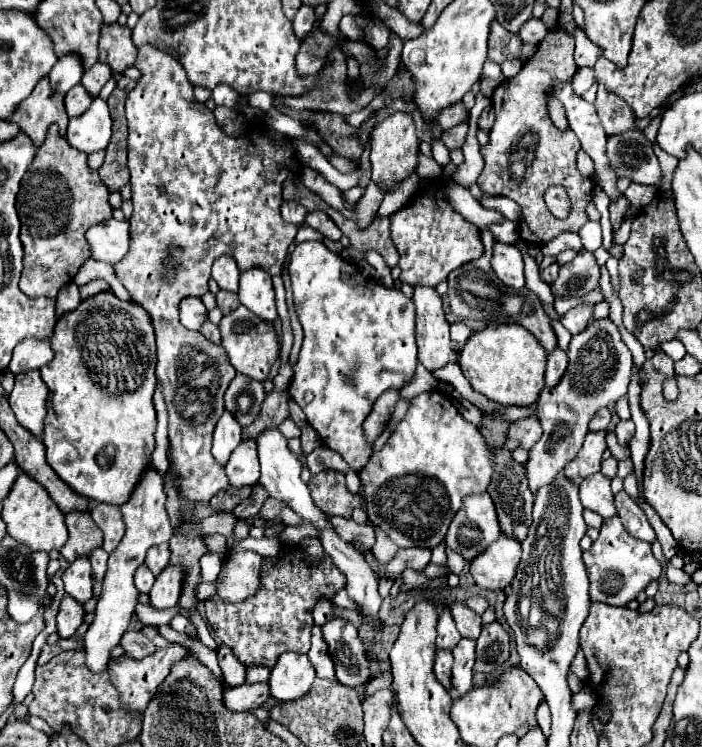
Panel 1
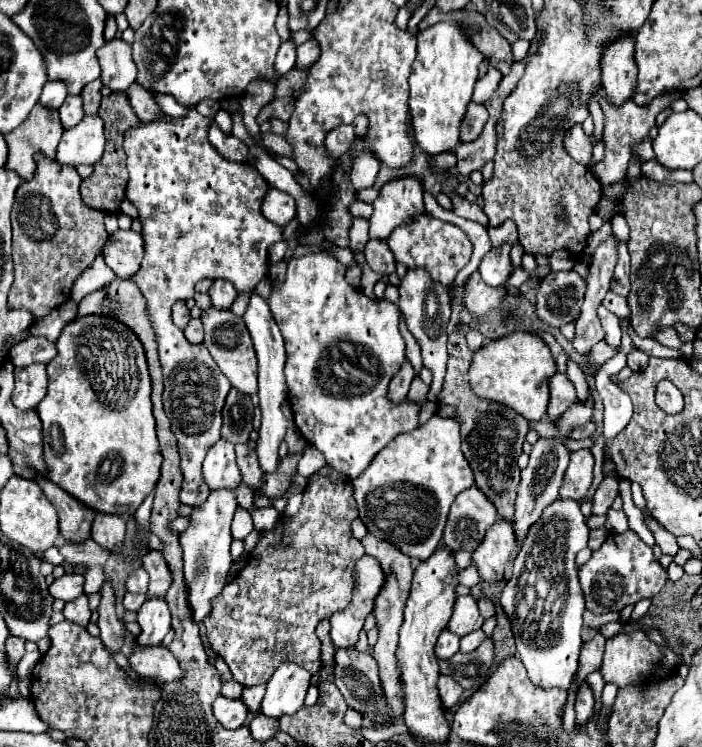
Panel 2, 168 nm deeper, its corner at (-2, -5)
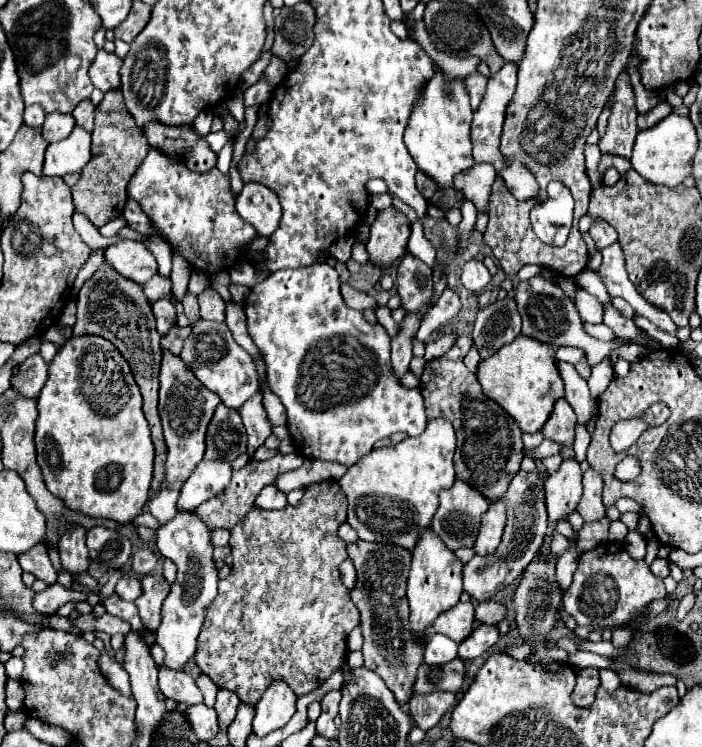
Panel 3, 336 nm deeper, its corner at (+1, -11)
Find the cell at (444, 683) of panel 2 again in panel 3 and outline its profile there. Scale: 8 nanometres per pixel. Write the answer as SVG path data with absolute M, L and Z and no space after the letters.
M434 691L428 695L414 695L408 703L410 715L414 717L416 725L424 731L438 725L448 709L456 705L456 695L450 691Z

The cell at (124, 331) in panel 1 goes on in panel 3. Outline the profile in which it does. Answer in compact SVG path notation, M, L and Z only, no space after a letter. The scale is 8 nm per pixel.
M80 335L70 337L50 363L46 385L38 397L36 419L36 453L46 487L60 497L68 509L94 519L112 519L130 523L142 513L154 469L154 445L150 427L142 413L142 393L134 381L132 369L122 353L104 337Z

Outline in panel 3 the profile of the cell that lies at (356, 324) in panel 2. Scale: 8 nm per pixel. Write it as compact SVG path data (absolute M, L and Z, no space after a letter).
M314 263L298 269L282 269L270 273L254 289L244 307L248 331L260 351L264 351L268 385L286 407L288 431L296 451L308 459L352 467L372 451L378 439L390 437L398 431L414 437L426 429L424 397L420 388L404 389L392 373L390 335L380 323L370 325L362 311L346 307L340 295L340 277L334 267L328 263Z

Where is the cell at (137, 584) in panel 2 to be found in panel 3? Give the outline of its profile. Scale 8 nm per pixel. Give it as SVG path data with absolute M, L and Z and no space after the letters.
M122 575L116 583L116 593L124 601L136 601L140 597L140 579L136 575Z

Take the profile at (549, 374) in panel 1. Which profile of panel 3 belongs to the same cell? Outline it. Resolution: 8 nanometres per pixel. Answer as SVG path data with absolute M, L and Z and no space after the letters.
M560 397L556 401L554 411L550 413L542 433L544 433L544 437L548 437L552 441L558 441L562 445L572 445L574 425L576 425L576 413L572 411L570 403L564 397Z

